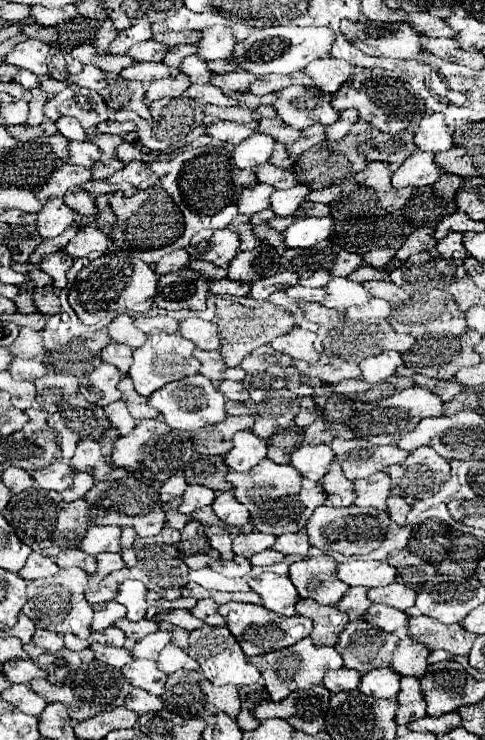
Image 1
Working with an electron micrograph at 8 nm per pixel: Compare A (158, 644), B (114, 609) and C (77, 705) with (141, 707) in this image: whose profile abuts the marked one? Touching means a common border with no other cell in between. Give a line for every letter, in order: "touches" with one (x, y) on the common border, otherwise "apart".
A: apart
B: apart
C: touches (126, 695)

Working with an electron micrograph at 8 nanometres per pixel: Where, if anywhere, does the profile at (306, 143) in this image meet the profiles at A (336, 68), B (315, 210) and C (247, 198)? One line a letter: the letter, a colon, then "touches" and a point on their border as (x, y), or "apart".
A: apart
B: apart
C: apart

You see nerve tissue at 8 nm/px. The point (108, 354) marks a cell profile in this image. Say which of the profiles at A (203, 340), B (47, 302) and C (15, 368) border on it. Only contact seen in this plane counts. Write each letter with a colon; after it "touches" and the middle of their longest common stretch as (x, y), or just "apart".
A: apart
B: apart
C: apart

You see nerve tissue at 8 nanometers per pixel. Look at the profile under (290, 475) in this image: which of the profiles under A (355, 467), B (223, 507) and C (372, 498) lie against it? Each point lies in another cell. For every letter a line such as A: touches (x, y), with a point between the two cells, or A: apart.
A: apart
B: touches (235, 498)
C: apart

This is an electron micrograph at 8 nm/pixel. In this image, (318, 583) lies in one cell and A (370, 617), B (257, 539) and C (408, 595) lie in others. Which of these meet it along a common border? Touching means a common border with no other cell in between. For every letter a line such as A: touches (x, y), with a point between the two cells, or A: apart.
A: apart
B: apart
C: apart

